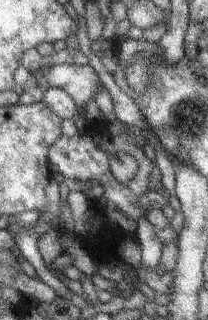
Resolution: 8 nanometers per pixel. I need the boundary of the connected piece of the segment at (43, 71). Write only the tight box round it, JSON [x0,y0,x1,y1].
[31,62,100,108]

